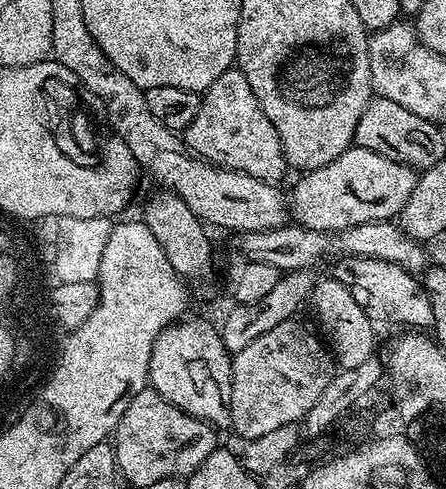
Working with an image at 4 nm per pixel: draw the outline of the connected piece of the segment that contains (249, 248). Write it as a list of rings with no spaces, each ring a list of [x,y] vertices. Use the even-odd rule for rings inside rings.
[[[372,221],[356,225],[350,229],[343,229],[340,233],[324,233],[323,231],[311,231],[307,227],[296,223],[286,223],[278,229],[267,231],[251,231],[240,234],[242,258],[245,261],[255,263],[271,263],[271,267],[282,271],[291,269],[308,269],[316,266],[316,261],[332,247],[333,241],[337,241],[338,254],[351,257],[370,257],[375,260],[385,260],[387,263],[398,264],[414,275],[420,274],[426,268],[426,246],[420,241],[411,239],[404,233],[400,224],[393,221]]]

